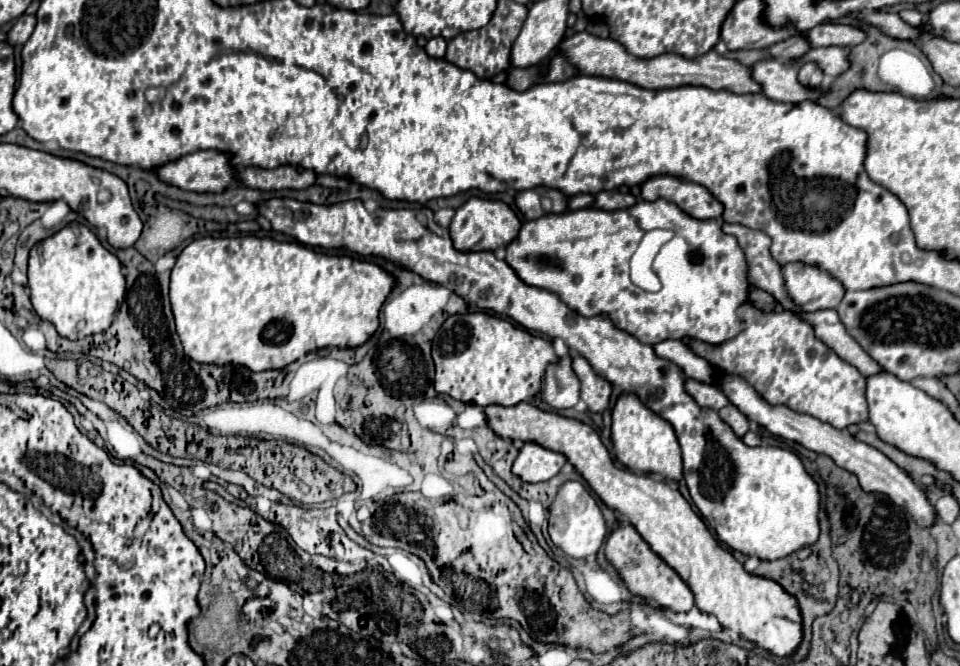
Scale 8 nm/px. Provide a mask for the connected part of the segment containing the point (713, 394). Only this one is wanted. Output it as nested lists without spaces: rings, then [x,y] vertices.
[[[686,378],[684,380],[684,390],[696,400],[698,406],[704,406],[704,408],[720,410],[728,404],[726,394],[722,394],[722,390],[718,390],[712,384],[706,384],[706,382],[694,382],[692,378]]]

